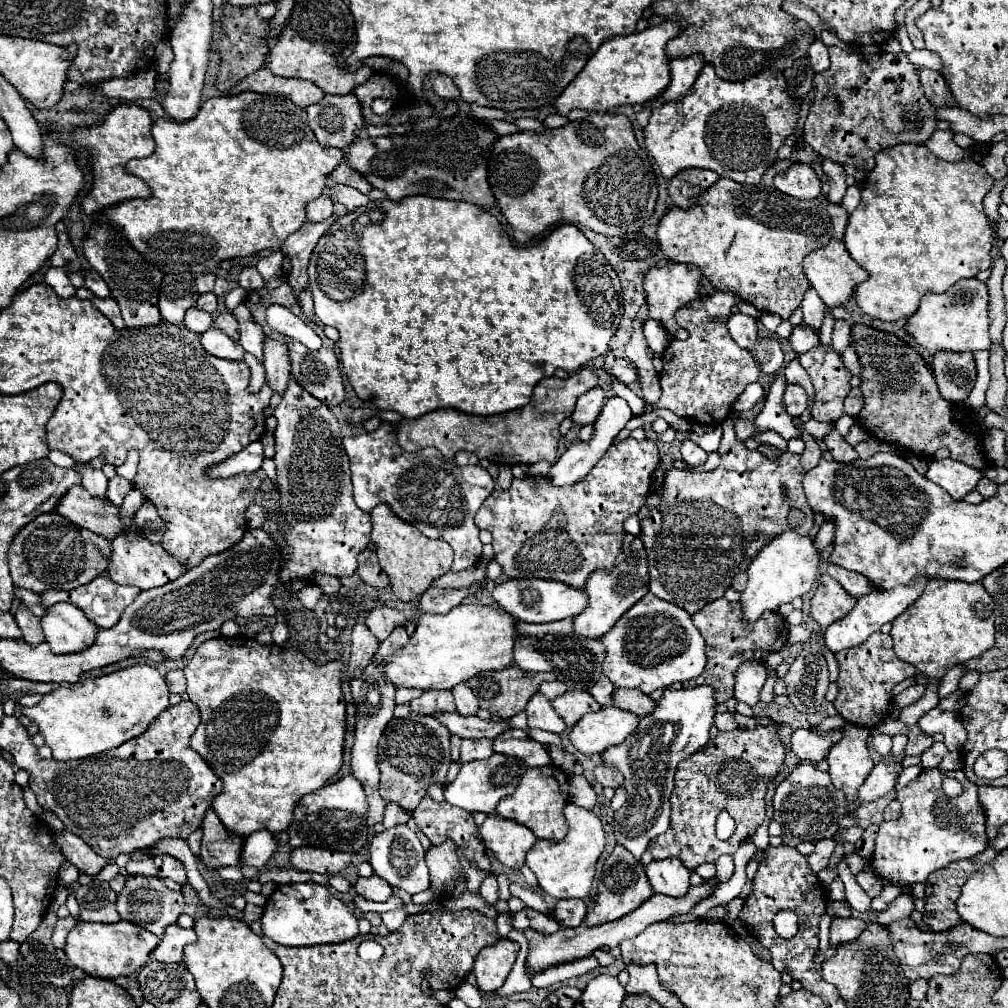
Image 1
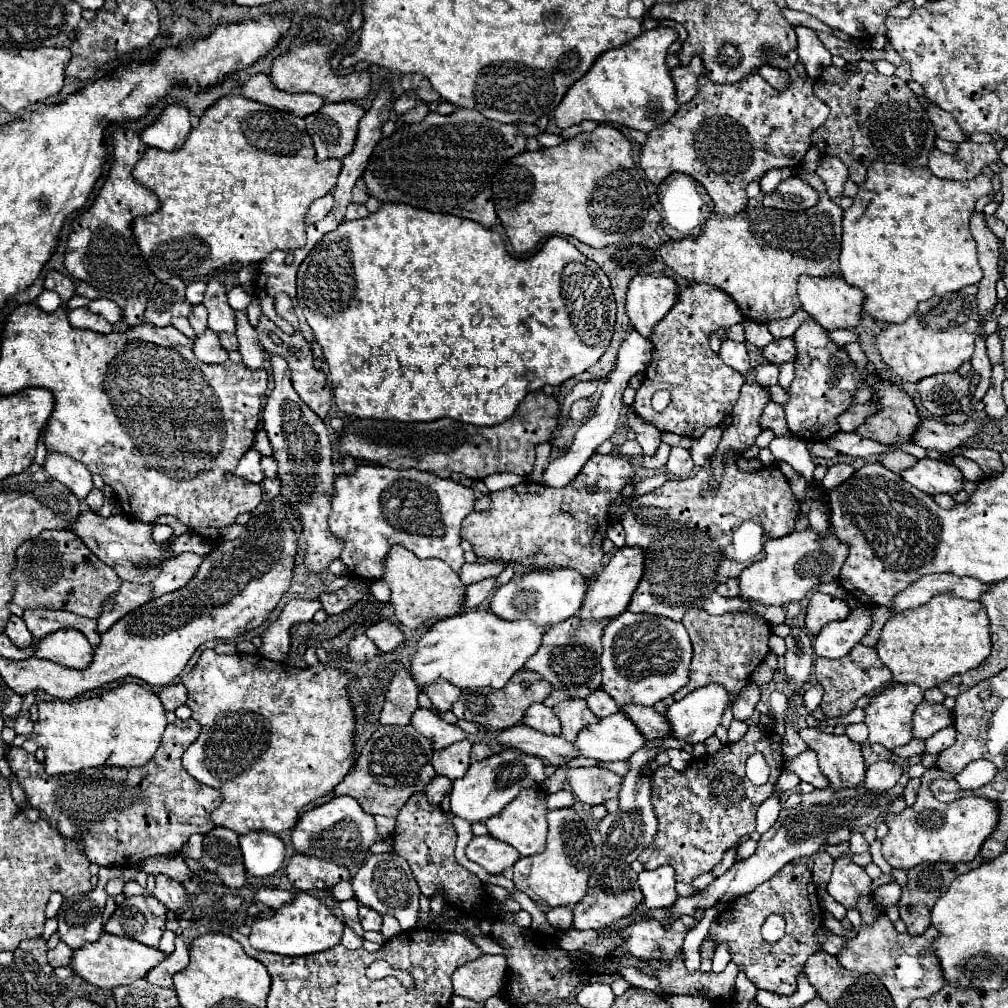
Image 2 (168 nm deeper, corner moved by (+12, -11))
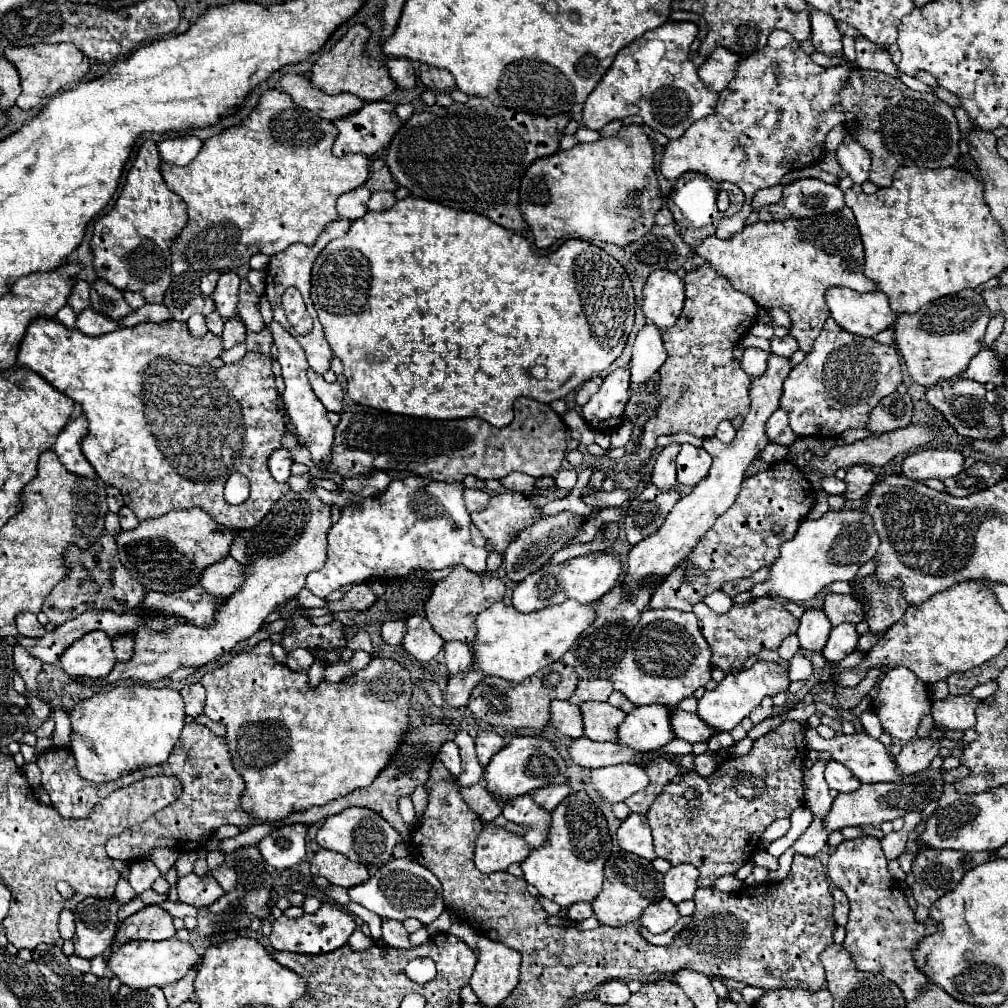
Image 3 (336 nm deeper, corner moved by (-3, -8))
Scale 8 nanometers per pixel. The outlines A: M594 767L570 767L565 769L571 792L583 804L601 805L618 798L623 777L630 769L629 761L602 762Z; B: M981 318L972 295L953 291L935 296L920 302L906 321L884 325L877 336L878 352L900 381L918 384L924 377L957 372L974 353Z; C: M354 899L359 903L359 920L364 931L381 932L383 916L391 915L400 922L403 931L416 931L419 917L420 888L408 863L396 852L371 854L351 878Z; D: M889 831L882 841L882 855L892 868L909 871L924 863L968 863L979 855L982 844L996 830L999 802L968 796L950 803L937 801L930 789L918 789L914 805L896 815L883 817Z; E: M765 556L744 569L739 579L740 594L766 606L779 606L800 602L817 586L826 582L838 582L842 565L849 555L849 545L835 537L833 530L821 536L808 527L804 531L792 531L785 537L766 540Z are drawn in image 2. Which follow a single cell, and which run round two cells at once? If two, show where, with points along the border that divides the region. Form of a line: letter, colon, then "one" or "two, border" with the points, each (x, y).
A: two, border (599, 766), (616, 772), (622, 778)
B: one
C: two, border (359, 904), (373, 908), (383, 915)
D: one
E: one

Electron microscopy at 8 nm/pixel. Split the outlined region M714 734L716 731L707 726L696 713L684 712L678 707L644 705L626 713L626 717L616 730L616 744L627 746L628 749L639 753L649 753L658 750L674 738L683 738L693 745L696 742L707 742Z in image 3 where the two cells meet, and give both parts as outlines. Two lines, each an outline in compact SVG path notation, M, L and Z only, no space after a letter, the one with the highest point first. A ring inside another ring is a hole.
M668 706L635 707L617 727L616 744L639 753L658 750L675 738L669 718Z
M670 707L669 721L675 738L683 738L692 745L696 742L707 742L716 734L696 713L684 712L678 707Z

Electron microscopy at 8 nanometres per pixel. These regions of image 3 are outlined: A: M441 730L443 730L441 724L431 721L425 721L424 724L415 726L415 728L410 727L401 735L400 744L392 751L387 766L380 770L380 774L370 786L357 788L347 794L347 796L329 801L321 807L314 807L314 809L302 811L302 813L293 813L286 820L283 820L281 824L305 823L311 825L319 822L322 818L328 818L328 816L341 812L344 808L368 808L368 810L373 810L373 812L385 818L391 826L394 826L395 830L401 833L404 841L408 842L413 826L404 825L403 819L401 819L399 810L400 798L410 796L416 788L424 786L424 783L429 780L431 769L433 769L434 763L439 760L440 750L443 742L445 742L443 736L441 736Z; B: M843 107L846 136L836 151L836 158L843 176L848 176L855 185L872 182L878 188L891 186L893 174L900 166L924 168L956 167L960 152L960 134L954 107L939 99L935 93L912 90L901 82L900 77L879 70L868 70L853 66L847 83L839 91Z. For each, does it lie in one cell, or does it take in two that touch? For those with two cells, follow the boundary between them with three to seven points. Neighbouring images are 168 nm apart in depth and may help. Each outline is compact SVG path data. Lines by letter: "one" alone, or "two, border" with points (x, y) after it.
A: one
B: two, border (846, 135), (849, 134), (869, 154), (868, 180)

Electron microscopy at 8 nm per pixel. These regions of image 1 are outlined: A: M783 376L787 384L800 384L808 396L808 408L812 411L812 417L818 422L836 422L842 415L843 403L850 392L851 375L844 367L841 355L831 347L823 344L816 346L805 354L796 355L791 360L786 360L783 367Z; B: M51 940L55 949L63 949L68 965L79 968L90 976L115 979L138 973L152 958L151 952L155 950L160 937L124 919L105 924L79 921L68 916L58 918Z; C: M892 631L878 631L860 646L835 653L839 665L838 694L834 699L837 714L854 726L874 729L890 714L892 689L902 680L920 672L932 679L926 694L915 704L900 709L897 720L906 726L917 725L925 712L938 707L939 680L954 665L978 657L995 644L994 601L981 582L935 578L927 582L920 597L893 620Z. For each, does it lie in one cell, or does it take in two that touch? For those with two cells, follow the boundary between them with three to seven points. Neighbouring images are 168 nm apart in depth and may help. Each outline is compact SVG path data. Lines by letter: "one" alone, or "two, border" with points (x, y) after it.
A: two, border (796, 356), (813, 386), (814, 399), (812, 401), (812, 410)
B: two, border (78, 920), (65, 937), (63, 949)
C: two, border (890, 633), (894, 653), (903, 661), (910, 663), (916, 671)

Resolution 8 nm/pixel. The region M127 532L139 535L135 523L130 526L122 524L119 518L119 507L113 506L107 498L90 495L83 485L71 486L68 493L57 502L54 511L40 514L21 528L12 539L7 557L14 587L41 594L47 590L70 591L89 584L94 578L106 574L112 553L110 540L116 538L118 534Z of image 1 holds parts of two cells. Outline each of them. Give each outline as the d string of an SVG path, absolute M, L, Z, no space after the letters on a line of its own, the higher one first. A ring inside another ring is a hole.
M83 485L71 486L68 493L57 502L54 511L77 526L109 540L121 533L133 532L139 535L135 523L130 526L122 524L119 507L113 506L107 498L90 495Z
M56 511L44 512L18 531L7 557L14 587L41 594L47 590L70 591L106 574L112 546L104 536L77 526Z

